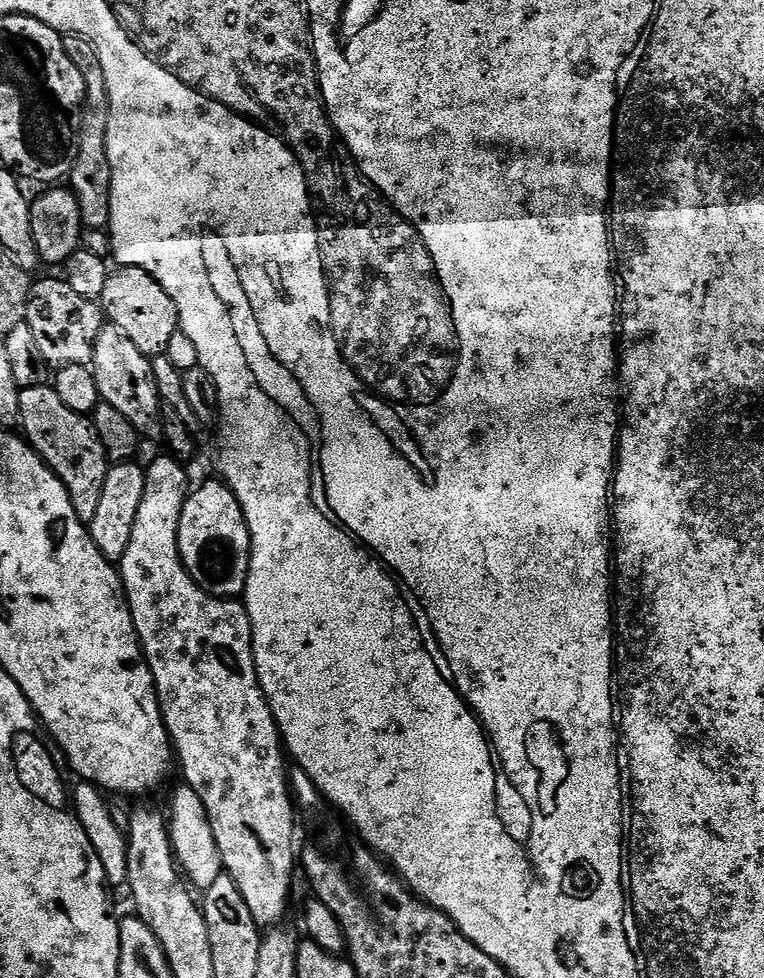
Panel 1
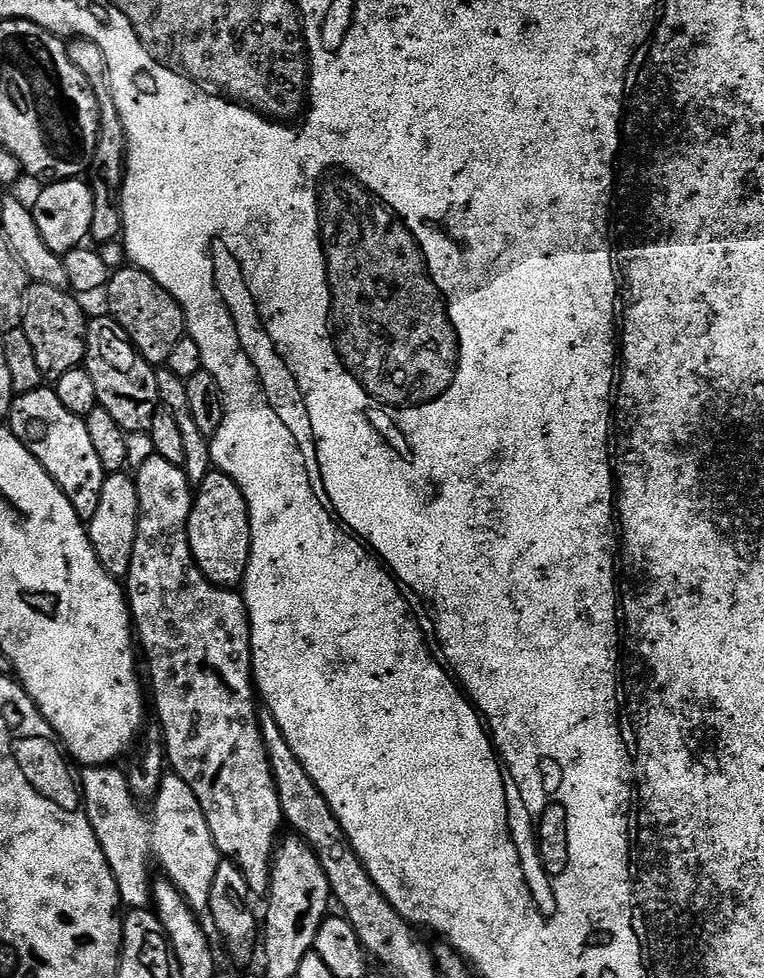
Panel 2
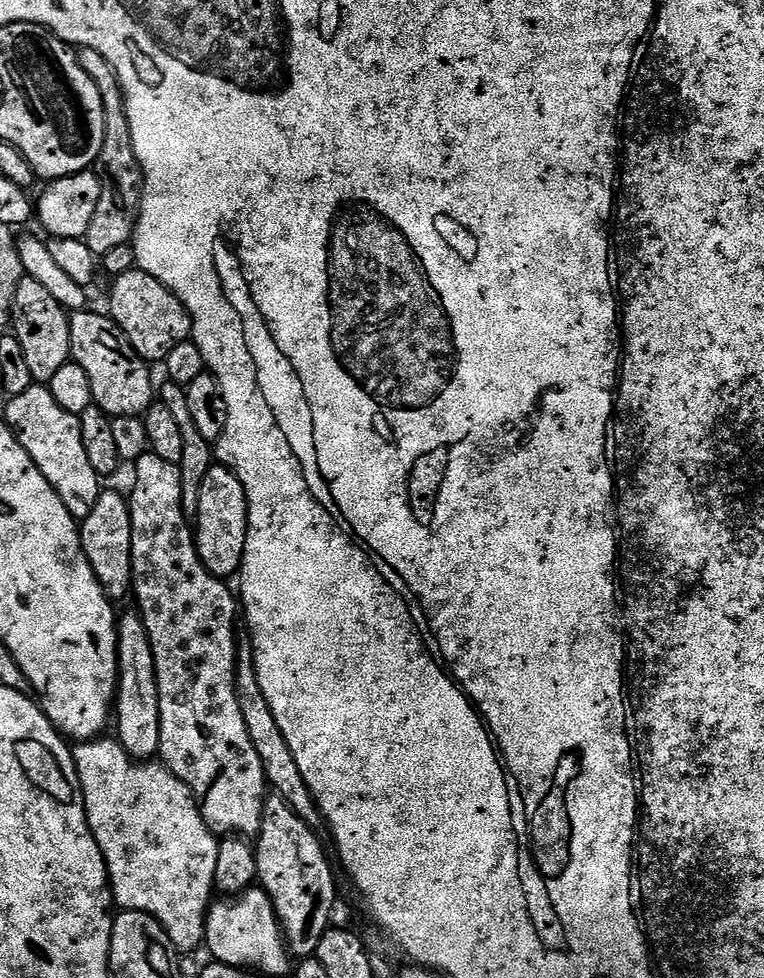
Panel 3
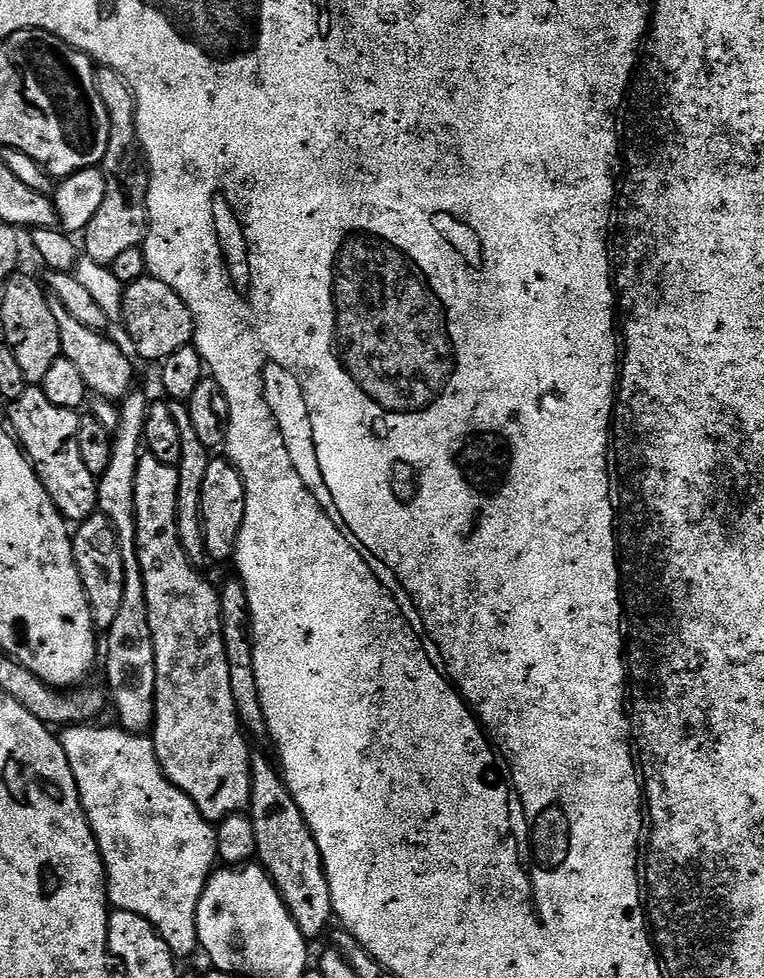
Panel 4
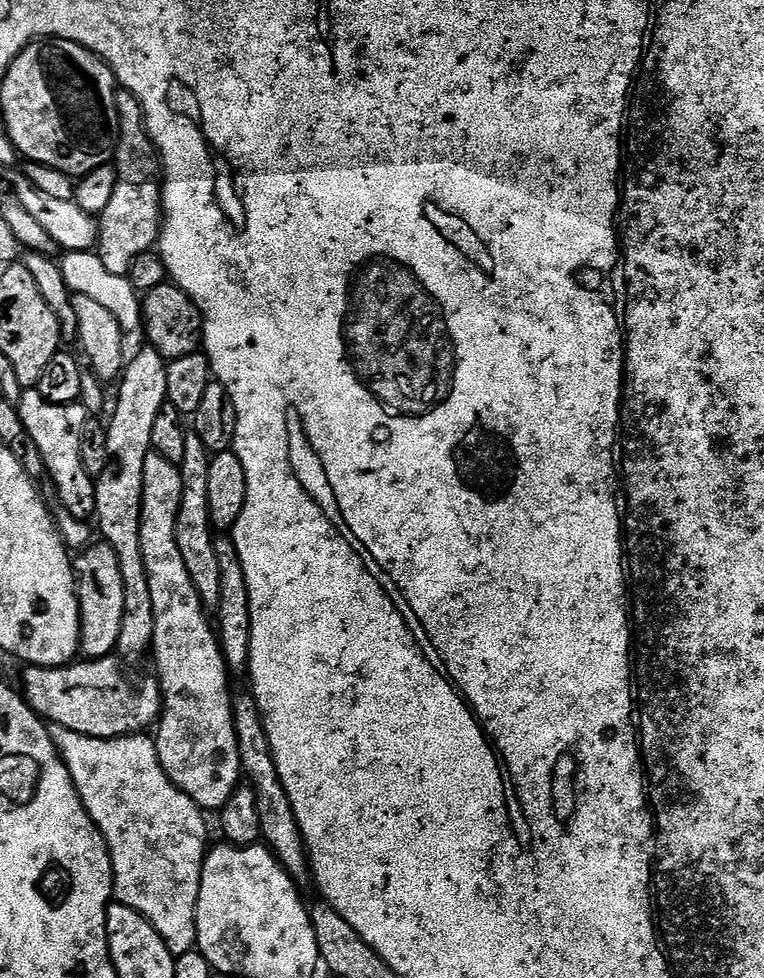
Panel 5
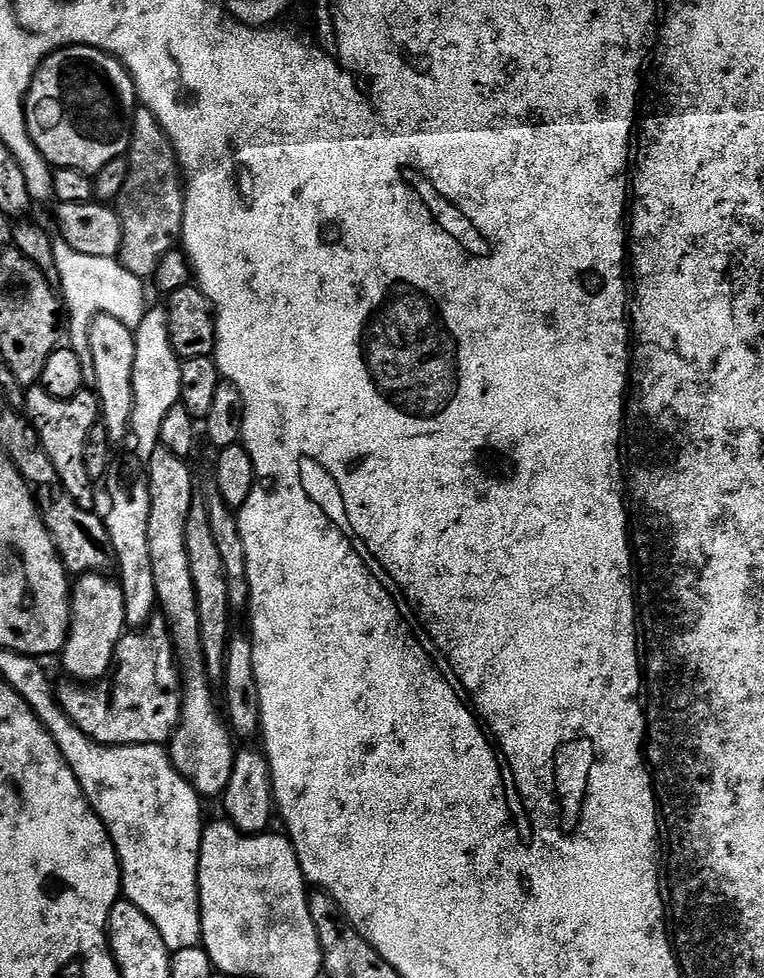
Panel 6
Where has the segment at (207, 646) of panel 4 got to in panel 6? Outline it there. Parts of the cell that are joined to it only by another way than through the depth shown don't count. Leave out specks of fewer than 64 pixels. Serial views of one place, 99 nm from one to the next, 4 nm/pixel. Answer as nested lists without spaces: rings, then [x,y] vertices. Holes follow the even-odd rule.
[[[180,403],[170,408],[166,419],[162,422],[160,431],[161,447],[154,450],[148,463],[148,485],[150,486],[150,567],[154,569],[154,590],[159,611],[168,622],[172,631],[172,645],[176,651],[176,663],[180,665],[182,673],[182,706],[180,707],[180,721],[170,741],[170,755],[172,764],[186,782],[202,798],[208,796],[223,797],[226,786],[230,782],[230,774],[234,766],[237,749],[232,748],[234,737],[218,707],[218,700],[212,697],[213,681],[209,680],[204,667],[202,640],[199,637],[198,609],[195,601],[194,583],[190,578],[189,561],[186,548],[183,544],[187,515],[190,514],[194,491],[192,491],[192,472],[183,460],[194,446],[195,423],[192,416]]]

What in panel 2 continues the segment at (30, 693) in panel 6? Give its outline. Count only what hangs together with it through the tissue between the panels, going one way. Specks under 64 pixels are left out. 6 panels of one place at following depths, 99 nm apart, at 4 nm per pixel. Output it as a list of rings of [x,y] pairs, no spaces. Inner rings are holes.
[[[119,767],[84,768],[79,773],[78,783],[82,789],[82,807],[88,813],[90,826],[94,826],[94,834],[100,843],[100,849],[106,854],[106,862],[110,862],[110,870],[118,882],[121,905],[133,908],[148,908],[150,904],[150,879],[148,867],[152,864],[152,856],[160,863],[165,877],[186,898],[192,911],[197,914],[207,913],[210,902],[210,886],[214,886],[214,870],[218,870],[222,859],[216,849],[214,838],[210,834],[210,826],[206,822],[206,814],[202,814],[202,806],[198,798],[194,798],[194,790],[186,786],[182,777],[175,774],[165,775],[164,781],[155,800],[151,801],[152,817],[143,812],[141,801],[132,795],[128,785],[128,777]]]

